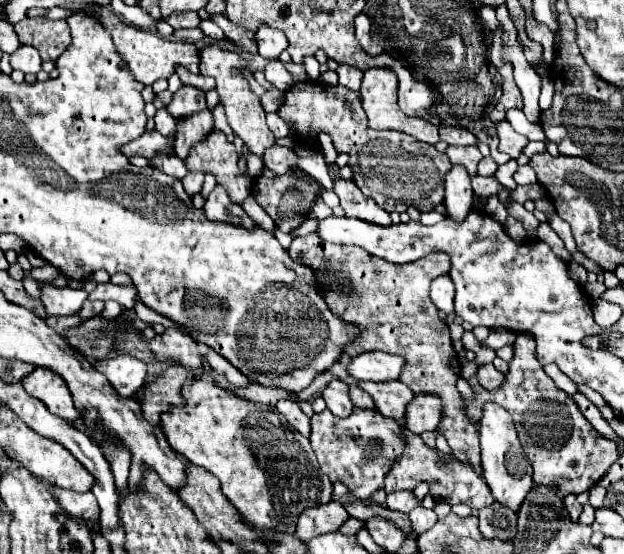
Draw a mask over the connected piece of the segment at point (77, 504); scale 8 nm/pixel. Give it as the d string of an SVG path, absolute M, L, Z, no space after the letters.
M55 487L53 493L55 493L55 499L59 501L59 505L67 511L67 515L77 517L77 519L87 519L87 521L99 519L99 505L97 505L97 499L91 491L79 495L75 491Z

